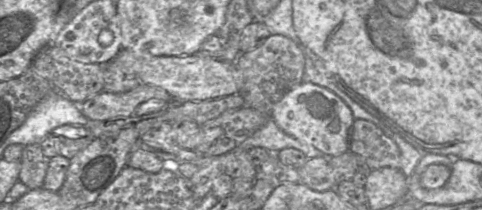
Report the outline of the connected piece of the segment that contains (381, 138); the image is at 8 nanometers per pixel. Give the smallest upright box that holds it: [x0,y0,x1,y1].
[349,119,400,169]

